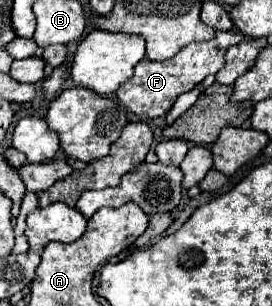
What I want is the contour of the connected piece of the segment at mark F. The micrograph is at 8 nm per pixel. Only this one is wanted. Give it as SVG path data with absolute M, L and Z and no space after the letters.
M231 29L231 31L217 31L217 35L211 41L191 43L185 49L181 49L173 59L167 61L149 61L143 59L139 65L135 65L135 75L117 89L117 99L127 107L127 111L143 117L143 119L159 119L169 113L175 99L197 87L207 75L215 75L225 65L225 53L231 45L239 45L245 37Z

